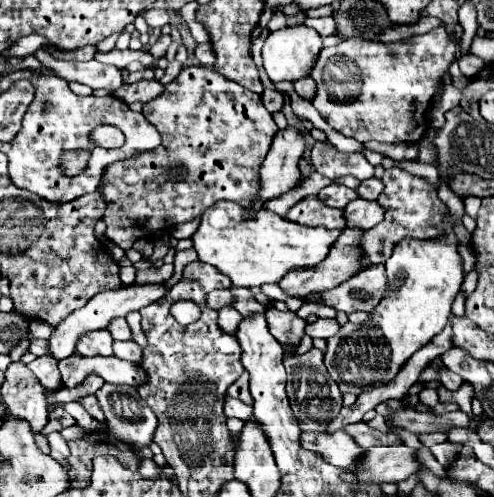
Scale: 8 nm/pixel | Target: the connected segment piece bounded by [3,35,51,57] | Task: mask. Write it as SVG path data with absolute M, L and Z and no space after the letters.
M27 35L23 39L19 39L13 47L9 47L7 51L3 51L5 57L27 57L27 55L33 55L41 45L51 45L45 37L41 35Z

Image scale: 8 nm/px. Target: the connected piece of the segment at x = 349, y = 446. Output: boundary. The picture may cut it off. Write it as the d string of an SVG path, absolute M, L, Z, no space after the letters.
M301 433L301 447L307 447L309 451L315 451L321 455L327 463L341 467L341 469L351 469L355 467L355 461L361 457L361 447L355 445L355 441L345 433Z

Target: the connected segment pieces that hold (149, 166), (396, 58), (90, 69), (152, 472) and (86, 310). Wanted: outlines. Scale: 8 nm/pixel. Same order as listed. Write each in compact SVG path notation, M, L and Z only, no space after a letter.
M183 67L177 79L165 85L163 95L143 105L143 115L159 129L163 143L155 151L141 153L139 157L117 161L105 169L101 193L107 203L105 209L105 235L121 249L131 249L135 239L151 237L153 233L165 233L167 229L185 221L191 221L213 203L227 199L241 207L251 207L255 195L259 195L259 167L271 147L277 133L277 125L271 113L263 107L261 97L247 91L235 81L225 79L211 67Z
M443 27L395 43L349 39L321 49L311 71L317 83L317 95L311 103L335 131L359 143L417 143L427 129L429 103L453 57L455 43L449 41Z
M39 49L35 53L35 57L41 61L41 65L45 69L55 71L59 77L63 77L65 81L77 81L77 83L85 83L91 89L107 89L107 91L117 91L123 85L121 79L121 69L113 67L113 65L105 65L99 63L95 59L87 61L87 63L69 63L69 61L59 61L53 59L47 51Z
M143 459L139 465L139 473L143 479L157 479L163 475L163 467L159 467L153 459Z
M157 283L157 285L141 285L141 287L121 287L121 289L115 289L115 291L103 291L95 297L91 297L87 301L85 307L73 311L67 319L63 319L63 323L59 323L55 327L55 333L51 335L49 339L49 351L55 359L67 359L73 355L73 349L77 347L79 339L95 329L107 329L107 323L111 323L111 319L115 317L125 317L127 313L131 311L139 311L141 307L161 299L165 295L165 287L163 283Z

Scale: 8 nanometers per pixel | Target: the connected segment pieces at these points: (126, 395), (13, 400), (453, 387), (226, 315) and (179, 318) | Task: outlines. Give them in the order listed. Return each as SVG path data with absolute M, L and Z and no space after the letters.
M105 383L97 391L97 399L105 411L105 421L109 425L107 429L115 437L135 449L153 443L157 417L147 405L147 401L141 399L135 387L119 387Z
M15 361L5 371L5 381L1 385L1 395L7 403L11 415L27 419L33 433L41 431L47 425L47 401L39 379L31 373L27 363Z
M443 369L443 371L441 371L439 381L441 381L449 391L457 391L457 389L463 385L462 377L455 373L451 373L451 371L447 371L447 369Z
M223 307L223 309L219 309L219 327L221 327L221 331L225 331L225 333L229 333L229 335L235 335L235 331L237 331L237 327L239 327L239 323L243 321L243 315L235 309L235 307Z
M182 300L175 303L170 311L176 321L181 325L193 323L197 321L201 315L199 305L188 300Z

